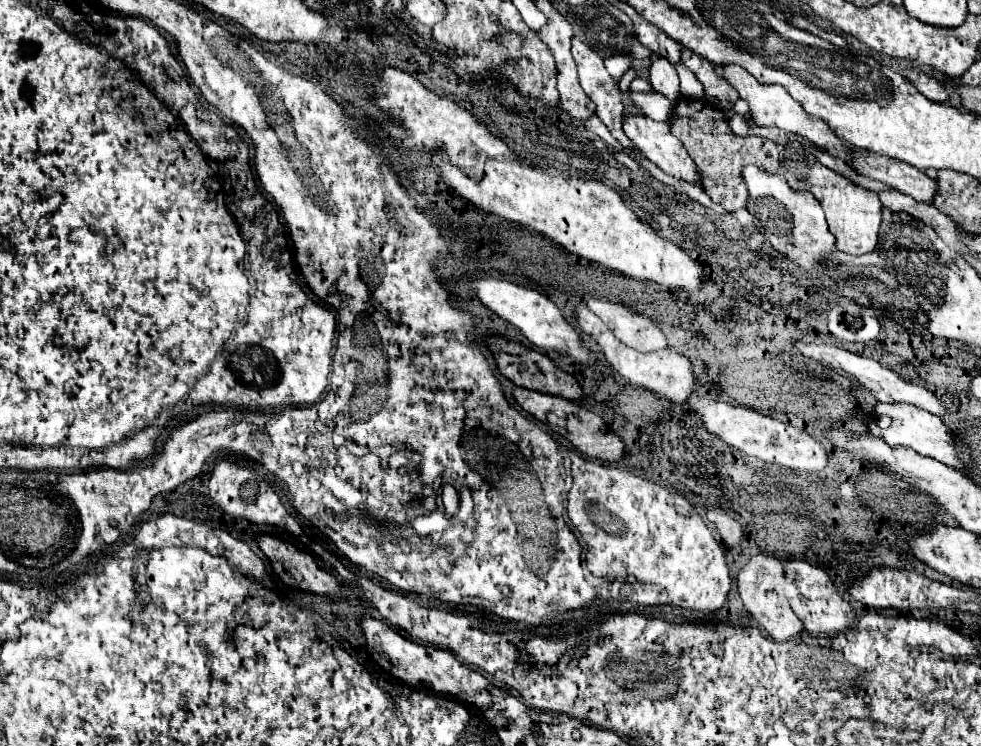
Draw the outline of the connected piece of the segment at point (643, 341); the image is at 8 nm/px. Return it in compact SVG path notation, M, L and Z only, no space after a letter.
M592 298L588 302L588 308L626 346L632 346L640 352L654 352L654 350L666 350L668 348L668 338L664 336L664 332L652 320L630 312L622 304Z

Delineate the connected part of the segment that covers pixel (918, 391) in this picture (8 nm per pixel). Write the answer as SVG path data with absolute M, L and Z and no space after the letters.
M800 340L800 342L796 342L796 348L798 348L804 356L818 360L818 362L824 364L826 368L832 368L832 370L836 370L836 372L840 372L840 374L846 374L846 376L858 380L858 382L860 382L866 390L870 390L872 396L874 396L876 400L880 400L880 402L906 402L906 404L912 404L912 406L922 408L922 410L928 410L930 414L936 414L936 416L940 416L940 418L944 418L944 416L948 414L944 402L942 402L934 392L930 392L930 390L924 388L924 386L906 382L906 380L900 378L894 370L882 366L880 362L876 362L876 360L872 360L872 358L858 356L858 354L852 354L852 352L848 352L848 350L844 350L844 348L830 346L830 344L820 344L820 342L804 342L804 340Z

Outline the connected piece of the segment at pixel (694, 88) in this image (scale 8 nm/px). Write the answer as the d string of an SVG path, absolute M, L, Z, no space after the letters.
M676 66L678 70L678 76L680 76L680 88L686 90L682 92L684 96L692 96L692 98L698 98L698 100L704 100L706 94L704 94L704 86L698 82L698 78L694 78L694 74L690 70L686 70L686 66Z

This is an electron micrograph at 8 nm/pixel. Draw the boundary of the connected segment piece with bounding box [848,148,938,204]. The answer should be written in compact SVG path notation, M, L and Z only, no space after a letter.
M854 148L854 152L856 152L856 158L848 164L854 166L860 174L870 176L874 180L880 180L884 184L890 184L892 188L912 196L918 202L932 204L934 194L938 192L936 178L926 176L922 170L918 170L906 162L878 156L874 152L860 150L860 148Z

